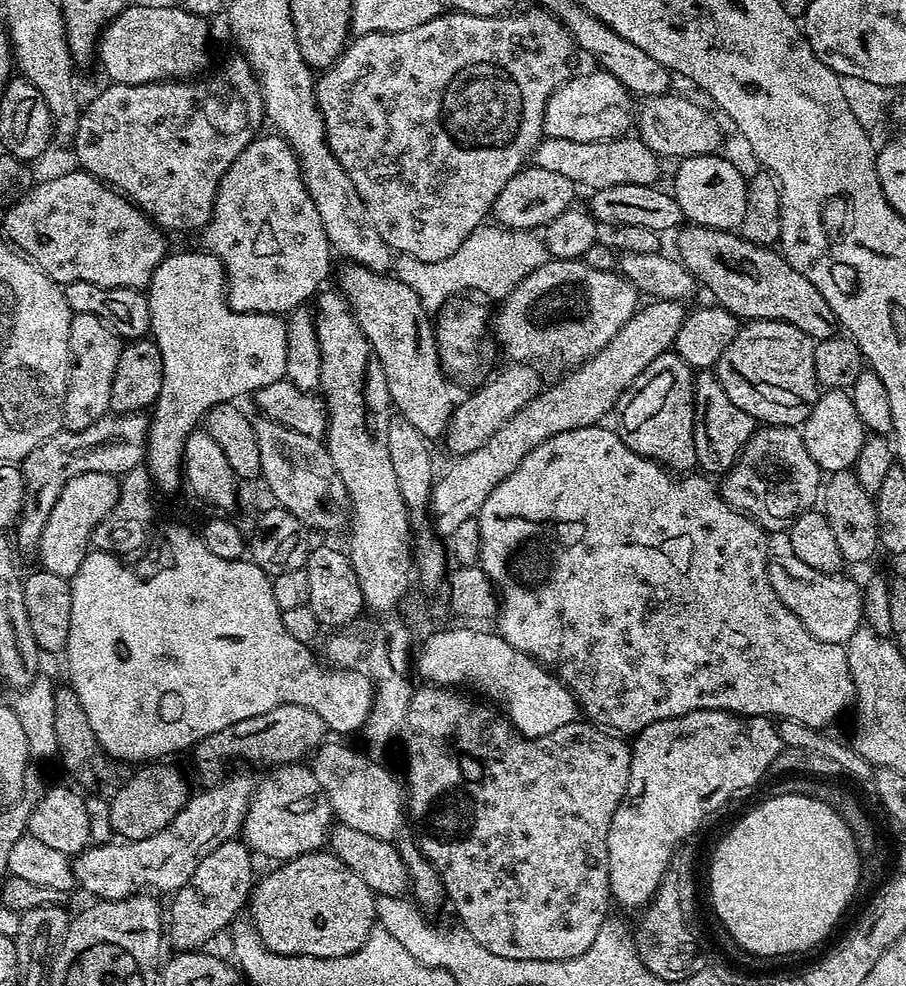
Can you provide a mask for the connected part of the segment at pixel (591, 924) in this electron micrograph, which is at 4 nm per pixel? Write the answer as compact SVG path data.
M420 686L412 693L412 701L408 707L406 714L406 722L402 733L402 741L404 740L404 760L408 763L408 784L406 780L406 798L410 803L410 816L416 819L416 824L420 827L420 836L418 835L418 843L420 851L424 856L436 867L436 872L440 876L441 882L444 884L444 894L447 903L452 903L452 908L456 911L456 916L462 927L470 933L474 938L478 938L478 942L482 942L482 946L486 946L486 950L490 950L490 954L499 954L502 958L518 958L519 960L565 960L566 958L578 958L578 954L586 954L586 950L590 950L590 946L594 942L594 938L598 938L598 930L602 926L602 922L610 915L610 893L608 890L608 879L610 878L610 862L608 861L608 835L610 834L610 822L614 818L614 814L618 810L618 806L624 801L624 795L628 789L630 782L630 762L632 761L632 750L629 741L623 735L613 734L611 731L605 730L591 722L577 722L561 726L559 730L554 730L554 734L546 734L545 736L524 736L515 726L508 721L508 717L501 714L495 707L489 706L487 703L475 704L468 696L463 696L463 691L457 690L452 686Z

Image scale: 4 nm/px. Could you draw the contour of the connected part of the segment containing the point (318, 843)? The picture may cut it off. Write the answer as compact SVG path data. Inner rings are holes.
M307 763L281 764L273 767L265 780L261 779L246 810L242 839L253 853L261 852L272 862L292 860L307 852L325 847L334 824L332 807L324 791L318 786Z

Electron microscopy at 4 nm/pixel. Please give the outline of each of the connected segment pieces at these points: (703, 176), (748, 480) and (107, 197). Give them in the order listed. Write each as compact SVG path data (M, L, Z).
M723 155L690 156L675 166L676 177L670 191L676 197L684 220L704 228L736 230L746 218L746 190L748 181L724 159Z
M760 426L740 450L736 463L723 473L718 487L725 502L752 517L761 528L775 534L786 522L813 511L822 484L820 467L810 458L803 435L792 426Z
M83 170L64 172L49 180L33 183L31 190L7 209L4 232L13 248L24 253L51 280L63 286L74 282L90 282L103 288L147 289L154 270L169 255L165 233L123 193L109 187L99 178Z

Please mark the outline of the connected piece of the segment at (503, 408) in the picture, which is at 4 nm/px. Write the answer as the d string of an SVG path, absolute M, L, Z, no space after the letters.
M510 362L493 380L488 380L477 392L472 392L464 401L457 403L452 410L448 431L442 437L442 444L452 451L453 457L465 456L491 438L492 435L512 418L522 406L526 406L542 390L539 367L531 364Z

